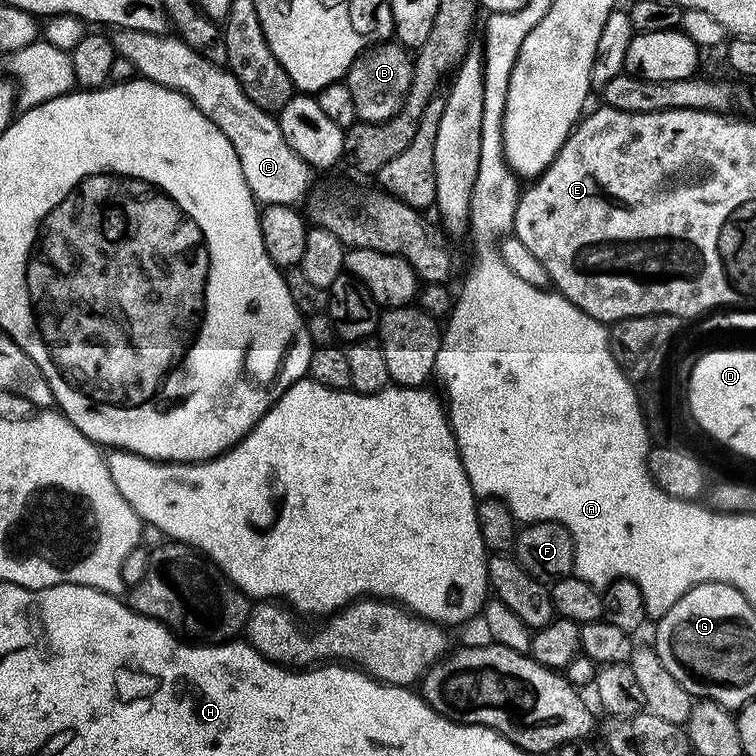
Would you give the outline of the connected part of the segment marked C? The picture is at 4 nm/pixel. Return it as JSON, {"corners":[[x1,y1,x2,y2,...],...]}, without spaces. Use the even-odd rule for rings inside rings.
{"corners":[[118,28,110,39,115,55,134,62,137,73,145,80,181,92,194,102,222,134,234,146,246,186,250,186,253,196,261,205,291,204,299,205,299,200,308,192,312,184,313,169,286,142,280,129,279,119,273,113,263,112,242,90,242,86,232,77,227,67,202,58,190,46,186,46,172,34,150,34,142,30]]}

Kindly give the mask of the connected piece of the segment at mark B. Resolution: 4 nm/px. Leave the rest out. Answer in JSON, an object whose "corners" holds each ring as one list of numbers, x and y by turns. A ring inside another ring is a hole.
{"corners":[[381,42,365,48,360,53,360,57,350,66,346,77,346,83,353,94,357,121,377,124,398,114,410,90,413,63,409,49,399,42]]}

